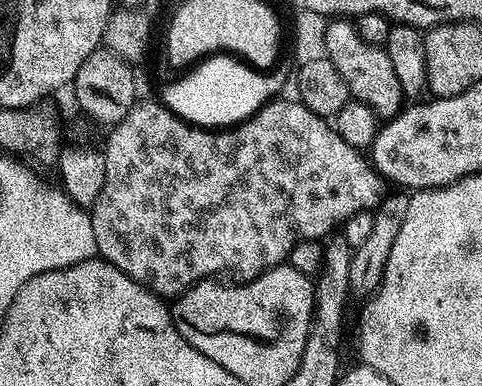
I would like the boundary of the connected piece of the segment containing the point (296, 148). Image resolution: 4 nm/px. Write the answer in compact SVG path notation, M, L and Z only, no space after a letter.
M142 99L134 104L122 121L112 125L110 132L113 133L106 140L105 148L103 147L105 158L103 190L99 190L99 198L91 209L98 253L116 268L123 270L123 274L127 274L132 280L148 288L150 292L156 292L162 298L176 298L193 284L198 284L200 280L220 277L220 272L230 272L233 278L248 282L253 277L261 275L266 268L288 261L289 251L300 240L321 240L334 231L333 224L344 225L345 219L351 214L376 208L387 194L387 181L373 169L366 153L343 142L336 127L326 117L317 116L311 110L307 110L307 106L301 103L300 99L283 99L270 100L253 116L228 130L206 130L204 127L190 124L156 99L155 101Z

